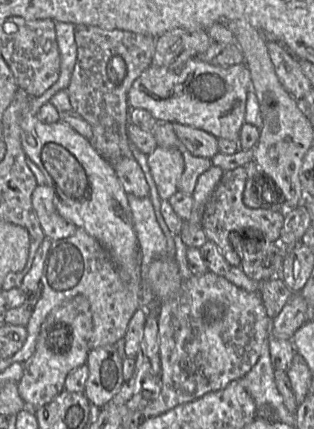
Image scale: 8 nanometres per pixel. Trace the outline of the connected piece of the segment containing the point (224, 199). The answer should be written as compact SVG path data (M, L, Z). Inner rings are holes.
M241 166L233 170L224 171L221 180L219 181L218 185L216 186L216 188L210 195L208 201L206 202L201 220L201 228L205 232L206 237L208 238L209 241L212 241L214 244L217 245L223 257L232 267L240 266L240 260L241 260L240 256L237 254L237 252L235 251L230 242L230 234L232 232L237 232L238 233L237 235L243 235L245 243L246 238L248 236L251 236L252 238L257 240L259 239L258 237L259 235L261 239L265 241L265 243L279 242L285 218L285 212L274 211L272 209L269 209L269 207L252 209L245 206L245 204L243 203L243 192L245 189L247 177L248 173L246 166Z

